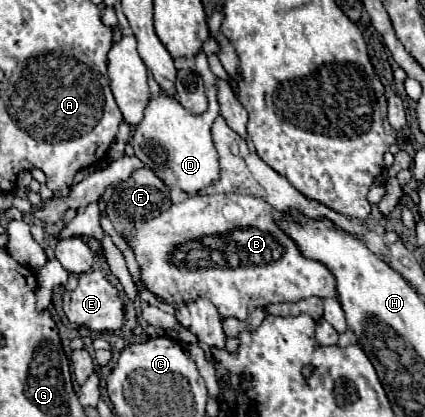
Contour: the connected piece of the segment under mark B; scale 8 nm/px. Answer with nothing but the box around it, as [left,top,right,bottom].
[121,193,337,321]

